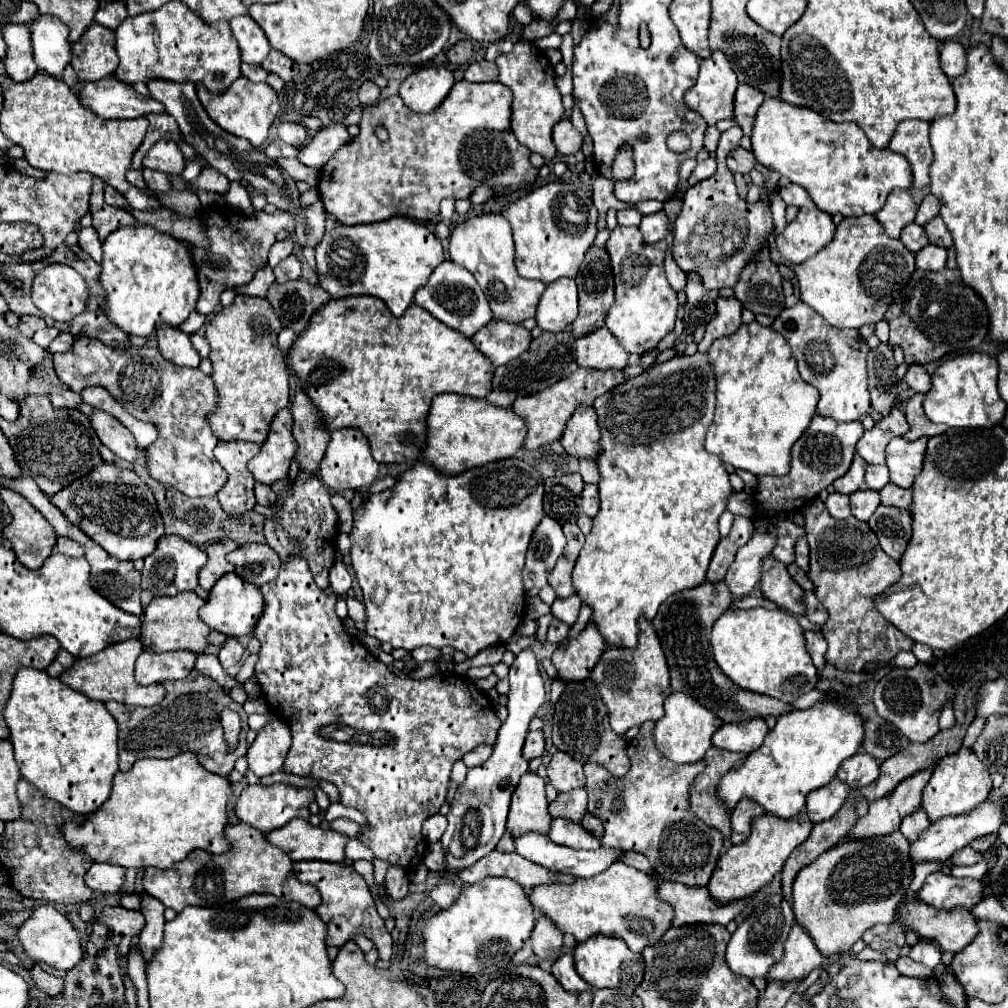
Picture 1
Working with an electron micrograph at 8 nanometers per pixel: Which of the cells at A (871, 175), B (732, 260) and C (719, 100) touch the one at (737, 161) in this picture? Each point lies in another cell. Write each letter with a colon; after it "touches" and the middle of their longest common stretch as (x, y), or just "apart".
A: touches (754, 157)
B: touches (726, 157)
C: apart

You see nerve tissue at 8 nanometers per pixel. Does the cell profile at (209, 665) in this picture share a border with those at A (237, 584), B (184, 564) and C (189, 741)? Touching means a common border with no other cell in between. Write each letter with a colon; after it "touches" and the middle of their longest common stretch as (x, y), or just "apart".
A: apart
B: apart
C: touches (208, 676)

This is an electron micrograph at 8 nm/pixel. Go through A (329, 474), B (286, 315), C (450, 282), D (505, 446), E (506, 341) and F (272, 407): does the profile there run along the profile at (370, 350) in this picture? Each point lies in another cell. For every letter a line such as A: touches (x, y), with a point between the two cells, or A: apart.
A: touches (365, 437)
B: touches (312, 317)
C: touches (440, 321)
D: touches (430, 407)
E: touches (482, 353)
F: touches (287, 364)

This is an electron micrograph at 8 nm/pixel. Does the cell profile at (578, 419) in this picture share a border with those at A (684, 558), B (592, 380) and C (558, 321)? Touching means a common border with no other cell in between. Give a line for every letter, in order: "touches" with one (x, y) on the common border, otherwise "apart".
A: touches (599, 431)
B: touches (571, 416)
C: apart

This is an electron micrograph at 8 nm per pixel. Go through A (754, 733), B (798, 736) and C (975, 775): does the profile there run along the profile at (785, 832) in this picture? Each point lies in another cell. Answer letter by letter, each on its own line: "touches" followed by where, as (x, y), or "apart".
A: apart
B: touches (784, 818)
C: apart

